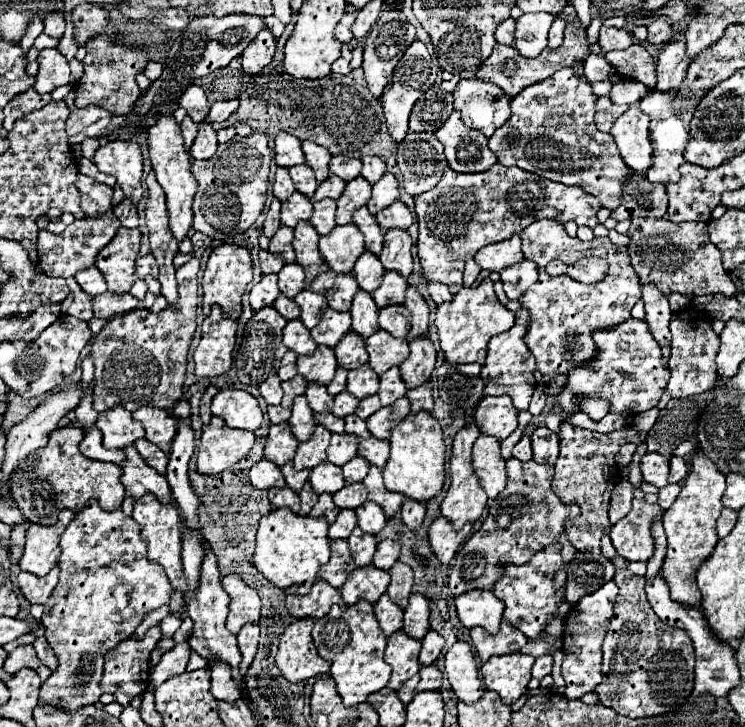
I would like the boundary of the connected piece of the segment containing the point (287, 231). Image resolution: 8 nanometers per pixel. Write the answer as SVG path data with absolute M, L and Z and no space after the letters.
M280 226L278 232L270 240L270 250L280 252L286 262L294 262L294 248L292 248L292 228Z

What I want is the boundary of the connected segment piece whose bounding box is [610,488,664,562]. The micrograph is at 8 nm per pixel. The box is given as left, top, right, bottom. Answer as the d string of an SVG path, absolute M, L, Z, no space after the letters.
M636 488L632 510L610 530L610 538L616 552L626 560L648 562L654 554L652 522L662 514L664 510L658 504L646 504L644 492Z

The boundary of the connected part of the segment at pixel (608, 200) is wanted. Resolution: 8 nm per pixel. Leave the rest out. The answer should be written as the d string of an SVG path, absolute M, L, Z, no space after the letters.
M562 68L548 80L524 88L512 98L512 116L488 138L488 148L504 166L526 168L548 180L562 184L580 184L592 192L604 208L616 210L622 202L622 188L636 174L624 164L612 134L604 134L594 124L596 100L586 76L578 76L574 68Z

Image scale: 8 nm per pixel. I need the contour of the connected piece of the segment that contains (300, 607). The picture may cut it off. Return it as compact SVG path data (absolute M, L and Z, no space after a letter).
M318 580L306 596L300 596L296 590L298 586L286 590L286 608L294 618L322 618L328 614L330 606L346 606L340 590L330 586L326 580Z

